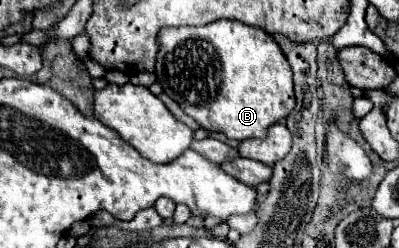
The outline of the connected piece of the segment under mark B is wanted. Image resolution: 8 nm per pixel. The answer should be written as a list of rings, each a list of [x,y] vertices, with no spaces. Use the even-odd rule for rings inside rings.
[[[216,20],[206,26],[162,28],[158,34],[156,80],[180,108],[210,132],[224,132],[228,138],[264,138],[268,128],[282,122],[294,108],[292,70],[274,38],[254,26],[236,20]]]

